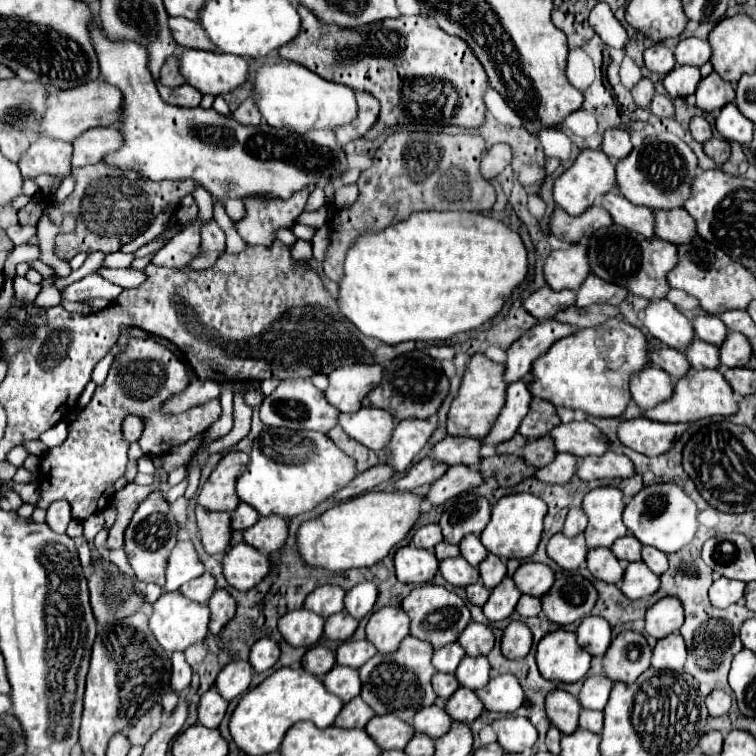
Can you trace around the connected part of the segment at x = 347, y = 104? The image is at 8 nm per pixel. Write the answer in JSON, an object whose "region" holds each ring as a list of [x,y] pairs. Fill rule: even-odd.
{"region":[[[293,61],[261,65],[255,73],[253,97],[263,119],[271,127],[283,127],[289,131],[335,129],[339,125],[351,123],[357,115],[355,91],[351,91],[351,87],[331,83]]]}

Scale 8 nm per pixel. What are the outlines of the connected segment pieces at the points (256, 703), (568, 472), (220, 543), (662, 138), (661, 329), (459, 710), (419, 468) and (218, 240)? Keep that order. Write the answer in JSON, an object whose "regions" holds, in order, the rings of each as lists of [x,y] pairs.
{"regions":[[[[283,667],[269,675],[261,685],[249,689],[243,695],[243,699],[231,715],[229,733],[235,745],[247,755],[273,753],[279,751],[279,745],[291,725],[295,725],[297,721],[311,721],[319,729],[325,729],[333,725],[341,707],[341,699],[327,693],[323,683],[315,675],[307,673],[305,669]]],[[[559,453],[555,457],[553,463],[549,463],[547,467],[537,471],[537,479],[543,483],[551,483],[551,485],[561,485],[561,483],[569,483],[571,477],[575,475],[575,467],[577,467],[577,457],[571,453]]],[[[197,507],[195,515],[205,551],[211,555],[225,553],[231,541],[231,513],[213,513],[205,507]]],[[[661,133],[651,137],[649,145],[635,147],[631,155],[617,163],[617,187],[619,193],[635,205],[651,207],[655,211],[671,211],[683,207],[683,203],[689,199],[697,169],[697,155],[691,151],[691,147],[673,133]]],[[[669,299],[651,301],[645,309],[643,323],[649,335],[677,351],[683,351],[683,347],[687,347],[687,343],[695,339],[691,321]]],[[[459,687],[447,701],[445,705],[445,711],[447,715],[451,715],[453,721],[463,721],[463,723],[473,723],[481,711],[483,711],[483,703],[479,701],[479,697],[465,689],[465,687]]],[[[423,457],[419,463],[415,463],[409,473],[405,473],[401,479],[395,481],[395,489],[401,491],[413,491],[413,489],[423,489],[431,485],[435,479],[439,479],[449,467],[443,467],[443,463],[435,463],[435,459]]],[[[211,221],[201,231],[201,253],[187,265],[187,269],[209,269],[215,265],[219,255],[225,251],[225,233],[221,227]]]]}

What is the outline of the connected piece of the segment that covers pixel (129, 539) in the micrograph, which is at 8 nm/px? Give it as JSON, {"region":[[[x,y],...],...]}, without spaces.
{"region":[[[161,491],[149,493],[149,497],[139,505],[135,511],[127,531],[125,531],[125,551],[129,555],[129,563],[135,569],[135,575],[143,583],[157,583],[163,587],[165,583],[165,569],[171,549],[177,543],[177,531],[179,525],[171,513],[171,507]]]}

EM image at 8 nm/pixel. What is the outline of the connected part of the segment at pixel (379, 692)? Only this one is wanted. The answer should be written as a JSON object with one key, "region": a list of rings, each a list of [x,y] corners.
{"region":[[[405,637],[395,653],[373,655],[361,669],[361,699],[375,711],[375,715],[397,715],[399,719],[411,723],[413,715],[435,703],[437,695],[431,689],[431,677],[435,675],[435,667],[431,665],[433,647],[427,641]]]}

